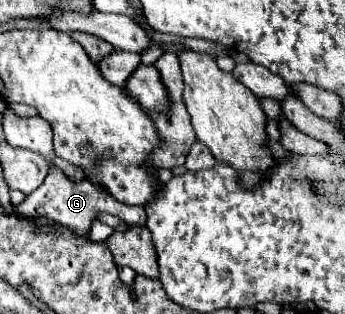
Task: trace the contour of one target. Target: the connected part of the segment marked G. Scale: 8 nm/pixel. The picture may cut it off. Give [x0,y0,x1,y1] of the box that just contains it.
[16,167,146,235]

